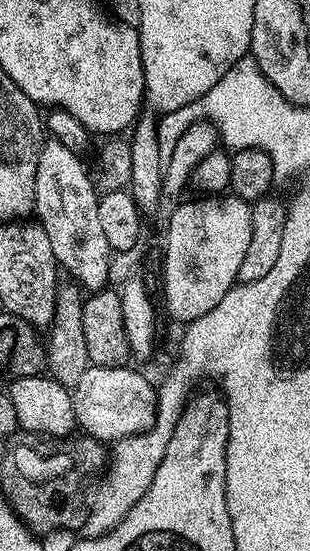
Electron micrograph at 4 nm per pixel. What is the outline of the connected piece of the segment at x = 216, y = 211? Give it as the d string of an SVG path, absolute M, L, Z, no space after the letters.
M207 194L201 199L204 200L184 199L176 203L175 209L166 217L167 246L162 249L163 300L167 303L168 314L180 320L183 326L201 318L201 314L209 314L209 310L213 310L213 306L217 306L217 302L221 302L221 298L236 287L245 249L249 247L249 238L253 238L253 214L248 201L234 194Z

